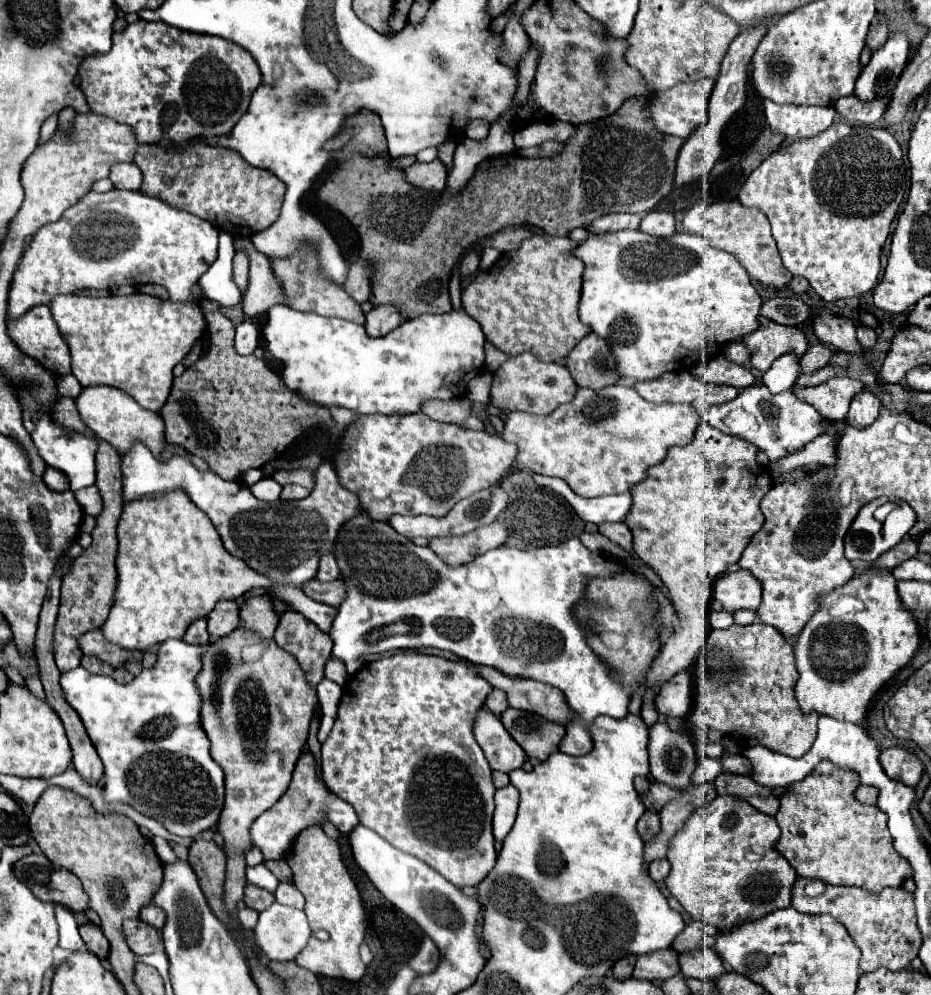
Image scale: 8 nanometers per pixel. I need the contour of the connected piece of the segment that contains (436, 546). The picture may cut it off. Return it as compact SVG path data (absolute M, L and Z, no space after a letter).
M493 521L489 525L483 525L481 529L475 529L473 533L461 535L461 537L441 537L431 539L429 547L451 567L465 565L473 561L477 555L483 555L489 549L501 547L507 539L505 525Z

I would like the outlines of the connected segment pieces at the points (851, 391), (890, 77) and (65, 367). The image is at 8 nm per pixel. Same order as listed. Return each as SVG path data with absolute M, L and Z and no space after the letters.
M847 375L833 377L817 387L807 387L795 391L795 395L817 409L819 415L823 415L829 421L845 419L845 413L849 411L851 399L861 393L865 385L857 379L851 379Z
M893 33L881 45L881 49L877 49L871 55L869 65L861 71L855 85L855 95L861 97L861 101L873 101L875 97L885 95L887 91L893 91L907 59L909 59L907 33Z
M49 307L31 309L31 313L25 313L17 321L7 321L7 331L9 331L9 337L19 345L19 349L23 353L27 353L29 357L33 357L41 365L45 365L45 369L49 369L53 375L61 377L61 375L69 375L71 373L69 345L63 339L63 335L59 333L59 327L53 321L53 315L51 315Z

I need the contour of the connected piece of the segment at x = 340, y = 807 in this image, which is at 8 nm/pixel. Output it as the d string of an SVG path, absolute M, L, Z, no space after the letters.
M303 753L295 765L293 779L287 787L287 793L283 793L281 799L271 809L267 809L263 815L255 819L251 827L251 841L255 847L263 851L265 859L281 859L291 847L299 831L323 823L331 823L337 827L337 831L347 835L359 823L359 819L355 809L343 799L335 797L317 777L317 759L311 753Z

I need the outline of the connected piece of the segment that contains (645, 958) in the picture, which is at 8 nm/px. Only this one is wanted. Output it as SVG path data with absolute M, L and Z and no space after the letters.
M661 949L657 953L647 953L637 957L637 965L633 971L633 977L637 979L669 979L679 973L679 953L675 949Z

